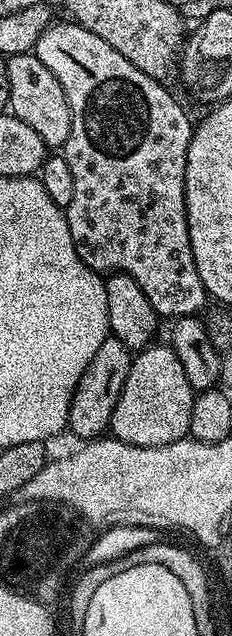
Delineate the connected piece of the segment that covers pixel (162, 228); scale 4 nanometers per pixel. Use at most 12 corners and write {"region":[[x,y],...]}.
{"region":[[75,22],[34,54],[62,82],[66,209],[90,270],[156,315],[203,313],[186,214],[194,127]]}

